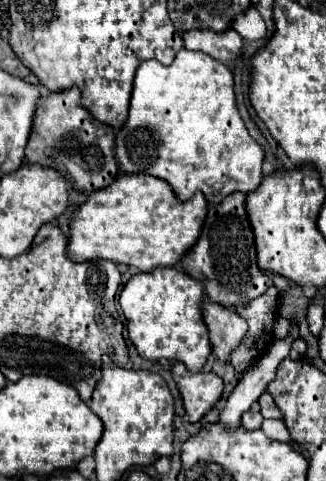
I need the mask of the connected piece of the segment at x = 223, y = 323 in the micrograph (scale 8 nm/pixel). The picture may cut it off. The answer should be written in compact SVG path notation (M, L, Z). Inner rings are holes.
M212 302L202 304L202 314L210 330L212 352L218 356L218 360L228 362L230 352L242 344L242 338L248 332L246 320L236 312L228 312L228 308L220 308L220 304Z

